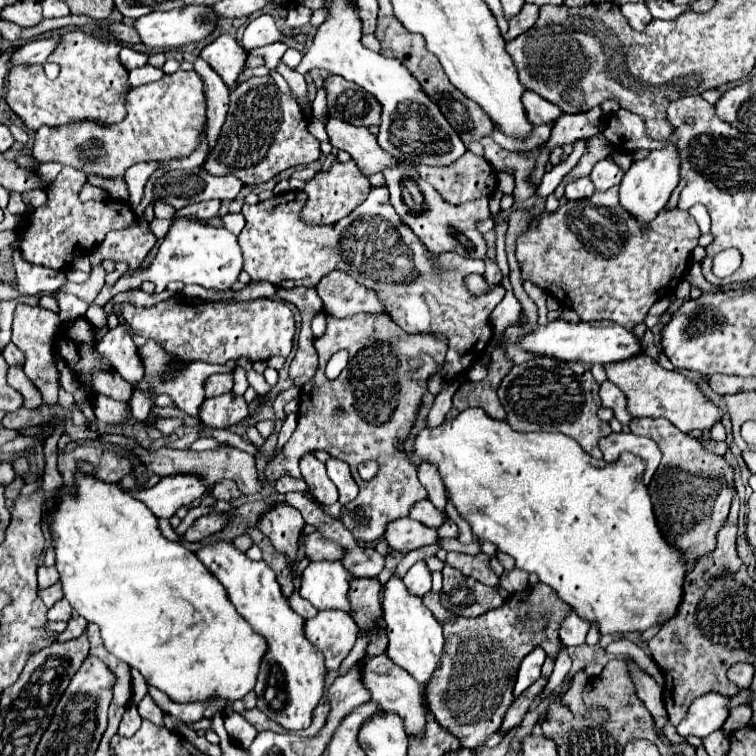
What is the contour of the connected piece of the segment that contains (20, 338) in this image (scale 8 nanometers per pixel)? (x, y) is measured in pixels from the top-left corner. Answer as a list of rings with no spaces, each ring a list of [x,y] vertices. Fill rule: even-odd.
[[[18,304],[14,310],[14,324],[12,324],[12,342],[24,352],[24,374],[34,382],[34,386],[42,392],[42,398],[48,404],[58,400],[58,370],[54,354],[50,352],[50,344],[54,342],[54,332],[58,332],[60,318],[56,312],[44,310],[40,306],[26,306]]]

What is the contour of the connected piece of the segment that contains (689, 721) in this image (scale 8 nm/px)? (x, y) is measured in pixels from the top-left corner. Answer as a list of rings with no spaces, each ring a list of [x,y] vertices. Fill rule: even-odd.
[[[708,692],[698,696],[690,708],[686,718],[676,726],[680,736],[698,736],[706,738],[710,732],[716,732],[726,722],[730,710],[730,696],[724,696],[720,692]]]

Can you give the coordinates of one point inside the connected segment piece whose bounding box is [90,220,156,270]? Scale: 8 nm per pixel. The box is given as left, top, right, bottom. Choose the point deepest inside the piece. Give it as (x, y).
(131, 245)

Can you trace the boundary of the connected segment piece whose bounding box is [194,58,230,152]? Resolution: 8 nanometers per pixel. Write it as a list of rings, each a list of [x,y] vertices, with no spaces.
[[[198,58],[194,62],[194,70],[204,80],[204,94],[206,94],[206,104],[208,104],[206,140],[208,140],[208,152],[212,152],[216,142],[218,142],[220,130],[224,126],[224,120],[226,120],[230,92],[228,92],[228,86],[222,82],[222,78],[202,58]]]

